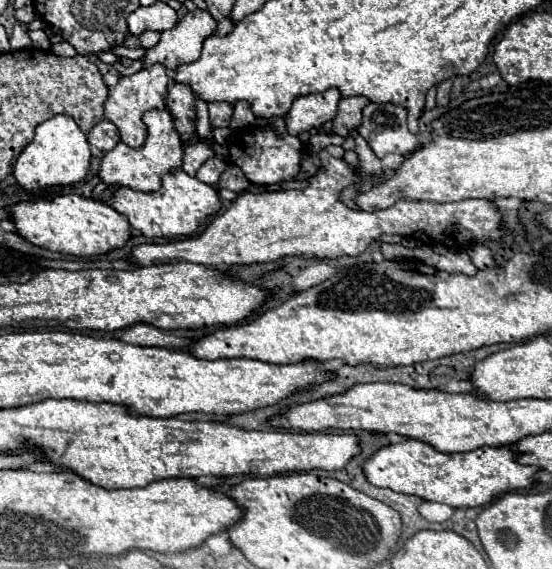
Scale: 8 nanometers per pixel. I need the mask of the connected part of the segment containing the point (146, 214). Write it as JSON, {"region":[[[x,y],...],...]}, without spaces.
{"region":[[[179,168],[165,174],[161,190],[145,194],[145,192],[135,192],[131,188],[117,188],[109,204],[129,220],[133,230],[143,232],[143,236],[175,238],[197,232],[199,226],[221,208],[221,198],[217,186],[205,184]]]}

